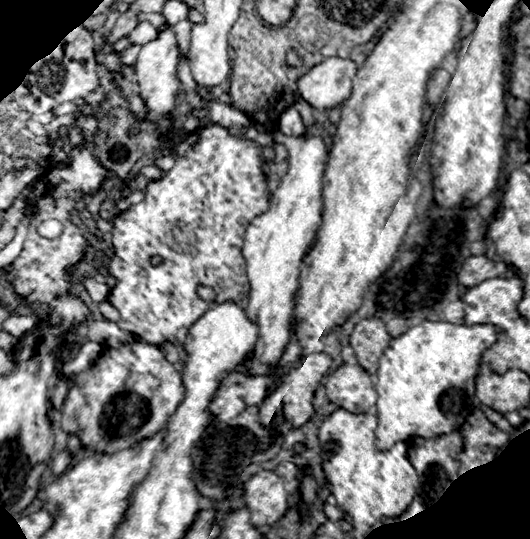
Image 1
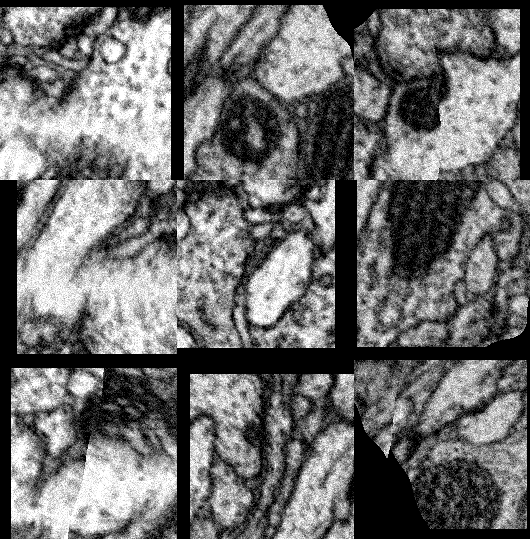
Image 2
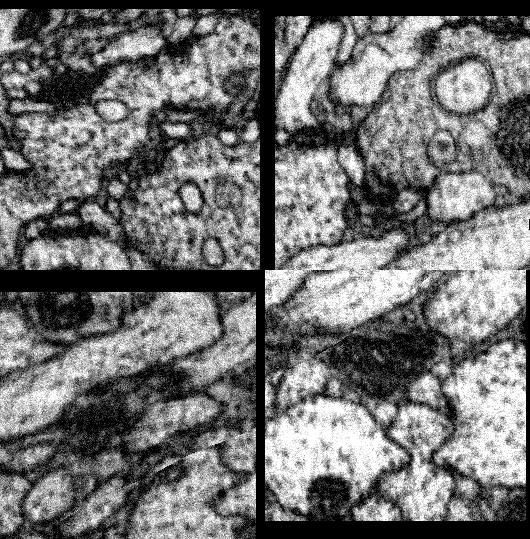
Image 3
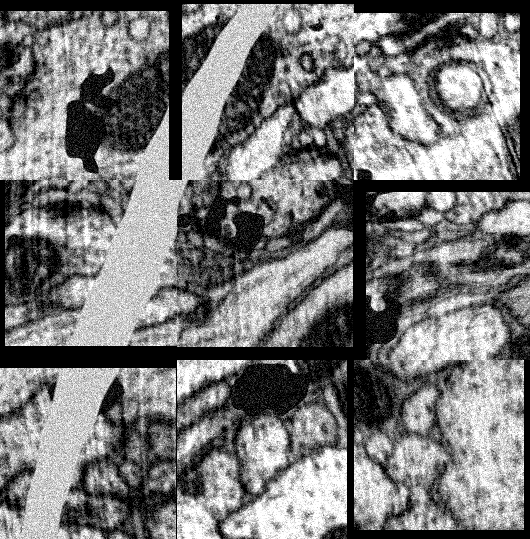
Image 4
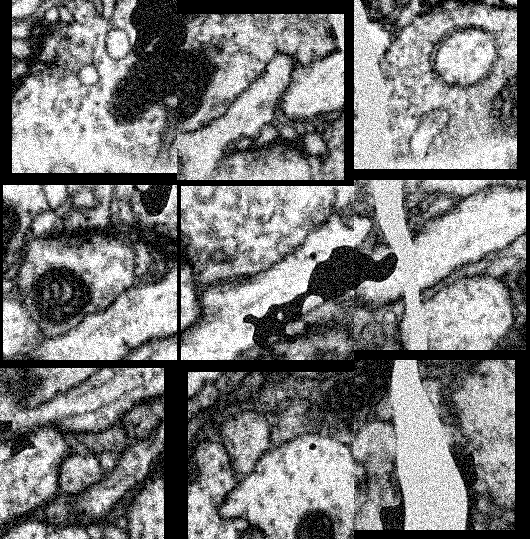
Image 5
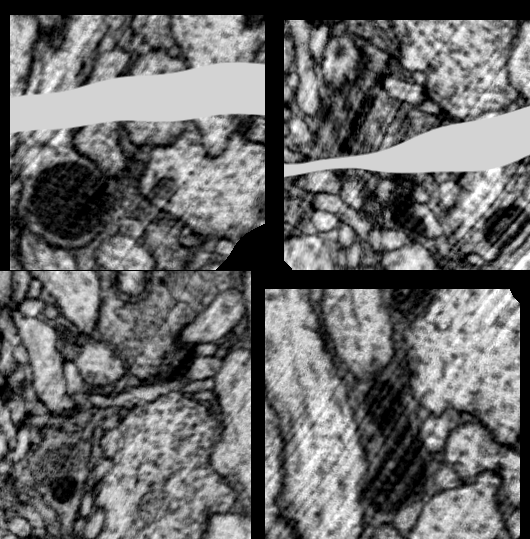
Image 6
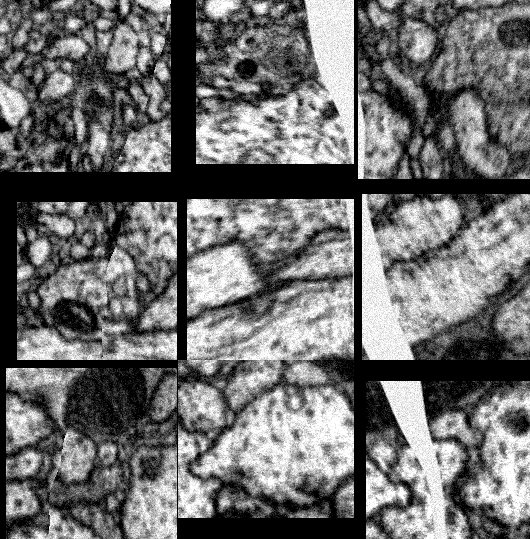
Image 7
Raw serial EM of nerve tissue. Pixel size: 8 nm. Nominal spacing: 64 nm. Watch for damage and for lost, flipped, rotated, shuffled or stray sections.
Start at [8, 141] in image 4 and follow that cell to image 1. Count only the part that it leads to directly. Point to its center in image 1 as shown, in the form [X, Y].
[17, 326]

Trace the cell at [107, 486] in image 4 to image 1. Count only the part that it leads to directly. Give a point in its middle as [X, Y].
[266, 495]

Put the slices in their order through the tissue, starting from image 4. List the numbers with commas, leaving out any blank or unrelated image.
4, 2, 5, 3, 1, 6, 7

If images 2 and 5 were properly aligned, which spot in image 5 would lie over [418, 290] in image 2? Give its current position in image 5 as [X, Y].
[221, 26]

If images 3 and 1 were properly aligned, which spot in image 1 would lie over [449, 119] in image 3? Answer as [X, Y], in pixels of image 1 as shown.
[283, 33]

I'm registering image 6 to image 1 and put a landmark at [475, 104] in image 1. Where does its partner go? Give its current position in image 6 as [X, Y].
[352, 307]

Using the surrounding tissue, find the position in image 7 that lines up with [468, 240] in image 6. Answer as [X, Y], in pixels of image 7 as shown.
[46, 290]

